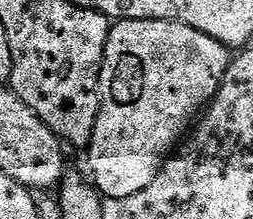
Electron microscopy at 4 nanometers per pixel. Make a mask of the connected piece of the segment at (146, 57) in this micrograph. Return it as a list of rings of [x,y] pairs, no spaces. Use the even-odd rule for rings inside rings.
[[[133,18],[111,23],[100,65],[100,110],[96,113],[92,139],[86,147],[87,173],[105,199],[129,198],[134,196],[134,192],[142,192],[142,188],[154,180],[160,167],[189,133],[194,119],[207,107],[220,79],[228,70],[229,61],[229,47],[206,36],[206,32],[198,32],[198,28],[190,28],[190,24]]]

